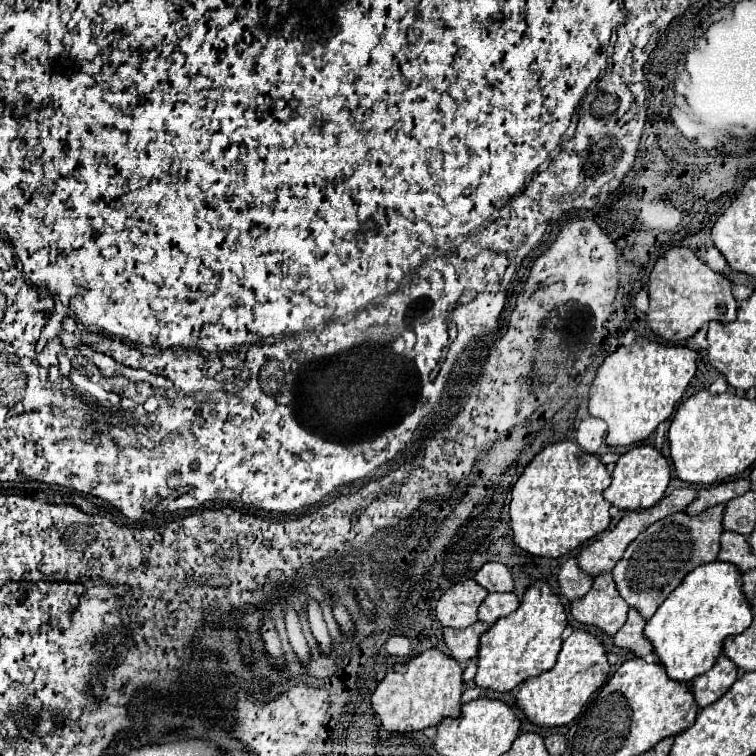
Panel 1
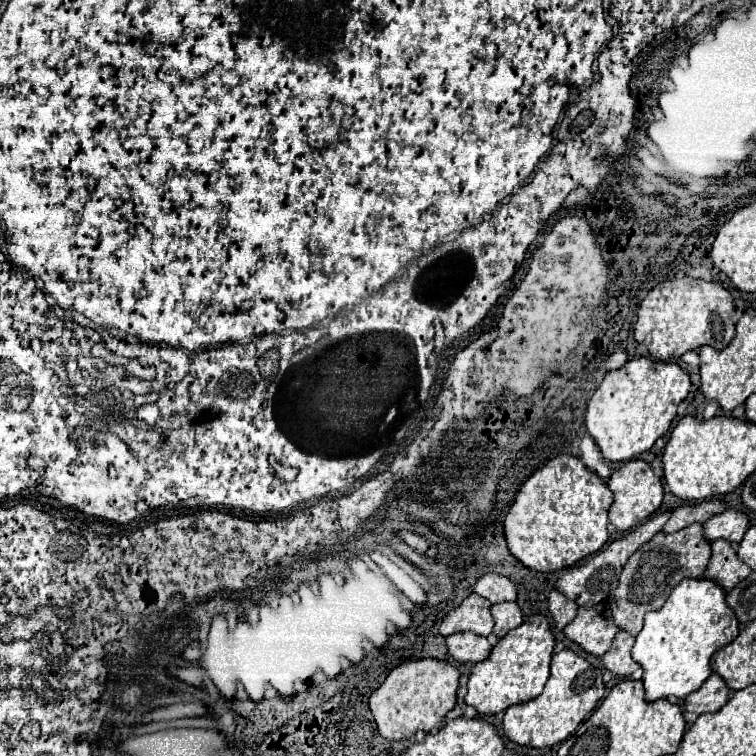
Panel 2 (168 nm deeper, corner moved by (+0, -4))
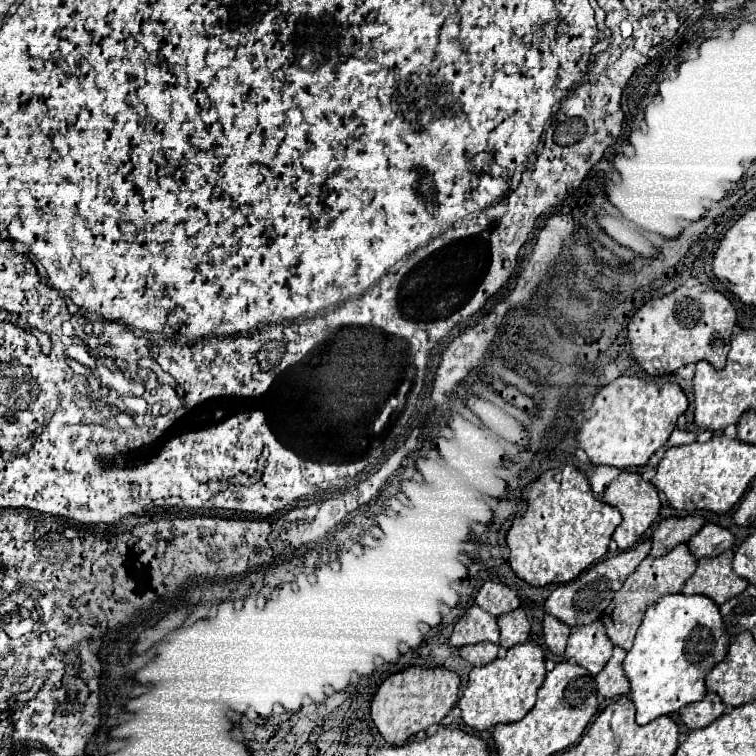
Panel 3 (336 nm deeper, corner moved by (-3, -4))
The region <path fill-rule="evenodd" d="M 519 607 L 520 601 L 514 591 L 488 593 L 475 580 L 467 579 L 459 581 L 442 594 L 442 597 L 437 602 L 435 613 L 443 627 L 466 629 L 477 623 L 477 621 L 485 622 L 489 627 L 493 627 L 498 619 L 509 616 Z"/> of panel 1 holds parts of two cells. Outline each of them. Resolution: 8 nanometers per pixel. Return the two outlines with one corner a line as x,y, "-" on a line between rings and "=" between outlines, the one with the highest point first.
473,579
459,581
437,602
436,616
443,627
466,629
477,623
480,605
488,592
=
513,592
489,593
478,611
478,619
493,627
498,619
509,616
520,607
518,596

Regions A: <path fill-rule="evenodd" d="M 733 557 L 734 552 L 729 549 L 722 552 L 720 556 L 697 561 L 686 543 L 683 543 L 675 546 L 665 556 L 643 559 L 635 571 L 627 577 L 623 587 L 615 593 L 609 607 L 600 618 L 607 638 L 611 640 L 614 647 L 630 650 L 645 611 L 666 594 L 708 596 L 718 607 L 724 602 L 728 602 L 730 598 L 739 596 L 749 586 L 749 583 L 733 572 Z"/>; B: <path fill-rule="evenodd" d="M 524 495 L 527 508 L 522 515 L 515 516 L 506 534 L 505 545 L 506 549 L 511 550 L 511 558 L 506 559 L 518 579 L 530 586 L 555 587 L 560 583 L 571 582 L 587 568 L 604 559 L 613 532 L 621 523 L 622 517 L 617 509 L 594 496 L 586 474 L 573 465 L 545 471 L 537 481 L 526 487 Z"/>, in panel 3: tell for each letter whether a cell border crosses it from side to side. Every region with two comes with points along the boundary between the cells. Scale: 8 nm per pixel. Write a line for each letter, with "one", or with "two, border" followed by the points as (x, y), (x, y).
A: two, border (697, 561), (696, 568), (682, 584), (681, 592)
B: one

